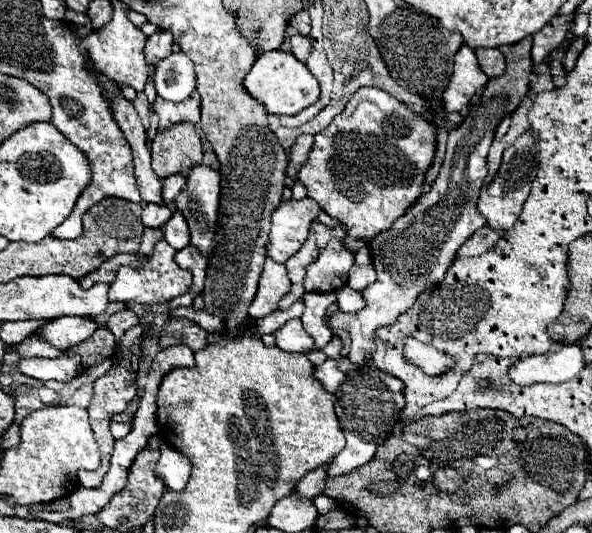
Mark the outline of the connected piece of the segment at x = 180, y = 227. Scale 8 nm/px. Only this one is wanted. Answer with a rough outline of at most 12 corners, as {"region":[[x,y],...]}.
{"region":[[180,210],[164,224],[166,242],[176,250],[190,244]]}

